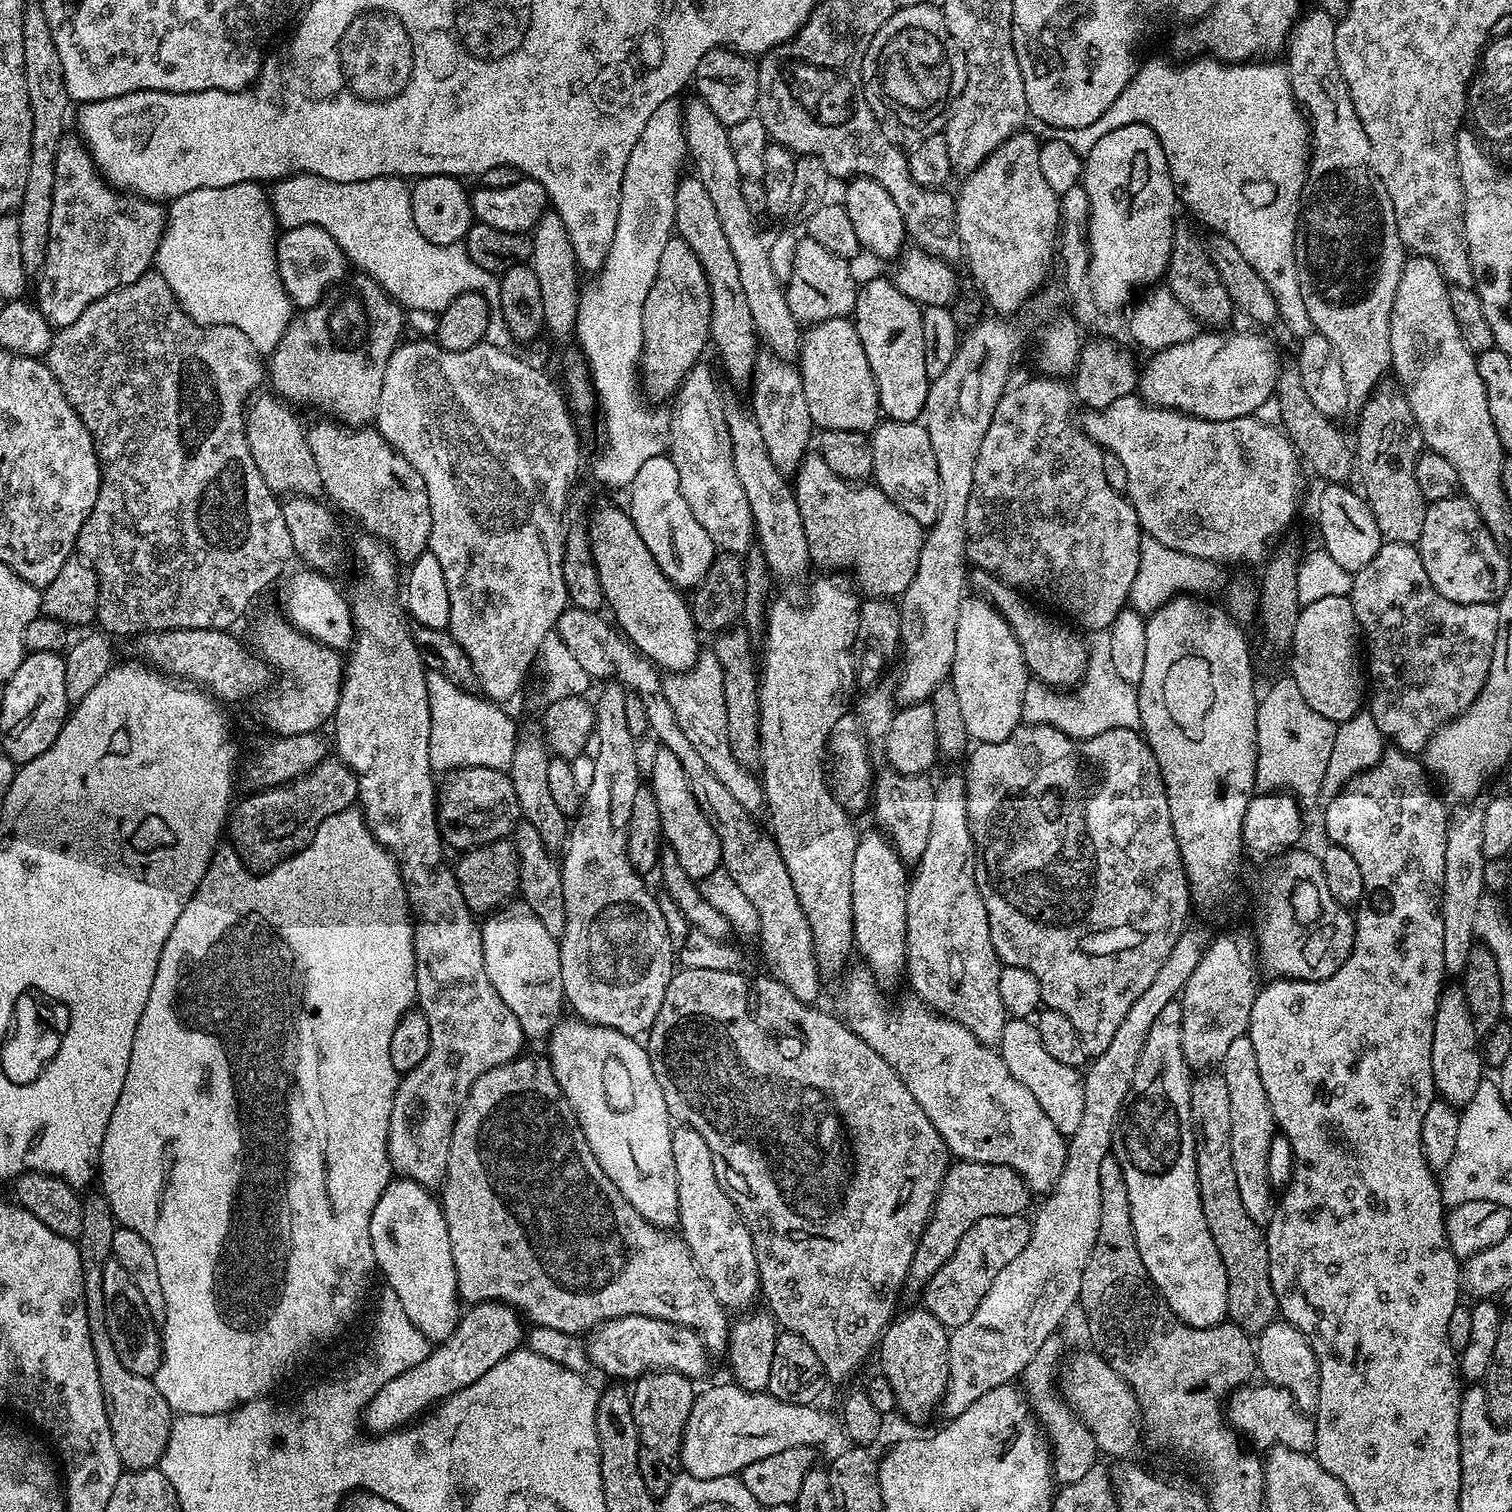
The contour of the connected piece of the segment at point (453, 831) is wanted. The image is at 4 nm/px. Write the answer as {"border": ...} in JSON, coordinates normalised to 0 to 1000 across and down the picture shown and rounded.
{"border":[[[302,508],[298,511],[296,517],[293,517],[290,524],[290,544],[291,555],[297,562],[302,561],[306,565],[311,561],[318,561],[325,558],[327,556],[338,554],[345,544],[343,525],[340,525],[340,517],[335,510],[330,508]]]}

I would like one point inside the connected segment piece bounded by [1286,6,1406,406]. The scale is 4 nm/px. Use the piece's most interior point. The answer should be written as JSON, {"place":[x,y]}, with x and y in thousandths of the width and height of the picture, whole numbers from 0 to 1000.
{"place":[892,171]}

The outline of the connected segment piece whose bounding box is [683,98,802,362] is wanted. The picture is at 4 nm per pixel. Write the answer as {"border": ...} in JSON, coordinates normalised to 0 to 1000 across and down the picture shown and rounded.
{"border":[[[458,65],[452,67],[452,91],[455,95],[455,101],[460,103],[460,113],[466,120],[467,126],[472,134],[472,139],[475,139],[478,153],[480,154],[480,160],[483,160],[485,173],[488,173],[491,192],[493,194],[496,208],[499,208],[499,216],[502,224],[505,229],[512,233],[515,238],[526,239],[529,235],[530,215],[525,210],[525,208],[522,208],[519,190],[513,184],[509,177],[509,162],[500,151],[501,144],[496,139],[496,136],[493,136],[493,130],[491,128],[492,117],[488,115],[488,110],[485,108],[481,85],[473,77],[466,66]]]}

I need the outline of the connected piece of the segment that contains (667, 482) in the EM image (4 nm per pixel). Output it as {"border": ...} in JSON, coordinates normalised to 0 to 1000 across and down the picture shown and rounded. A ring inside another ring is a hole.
{"border":[[[444,301],[433,302],[427,305],[422,313],[419,313],[415,327],[415,341],[418,342],[425,358],[427,358],[427,364],[430,364],[433,372],[435,372],[438,380],[450,390],[460,390],[467,382],[475,363],[470,353],[464,351],[462,343],[459,343],[456,335],[454,335]]]}

